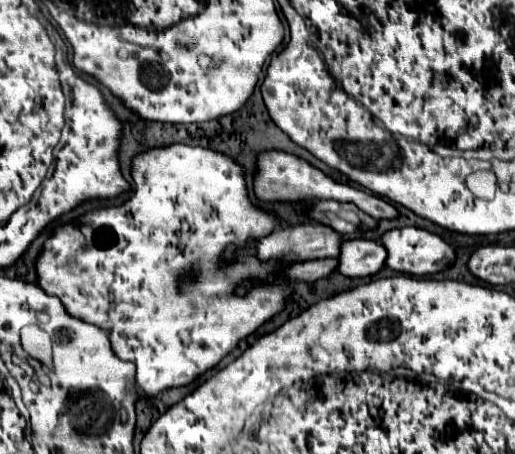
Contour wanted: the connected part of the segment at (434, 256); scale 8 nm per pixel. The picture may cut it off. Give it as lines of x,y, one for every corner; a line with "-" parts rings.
401,227
401,229
391,229
381,235
381,243
387,247
387,261
385,267
409,275
429,275
443,271
455,261
455,251
449,247
439,235
433,235
425,229
419,227

